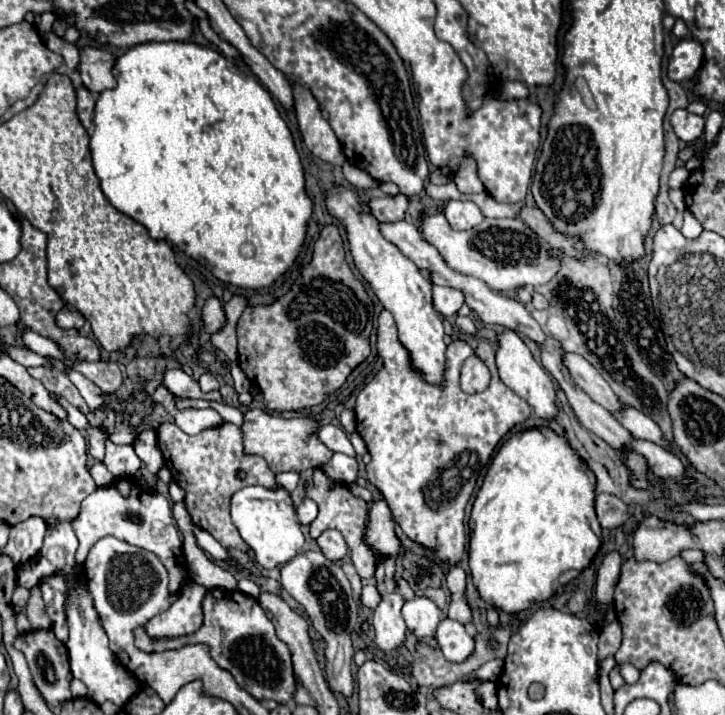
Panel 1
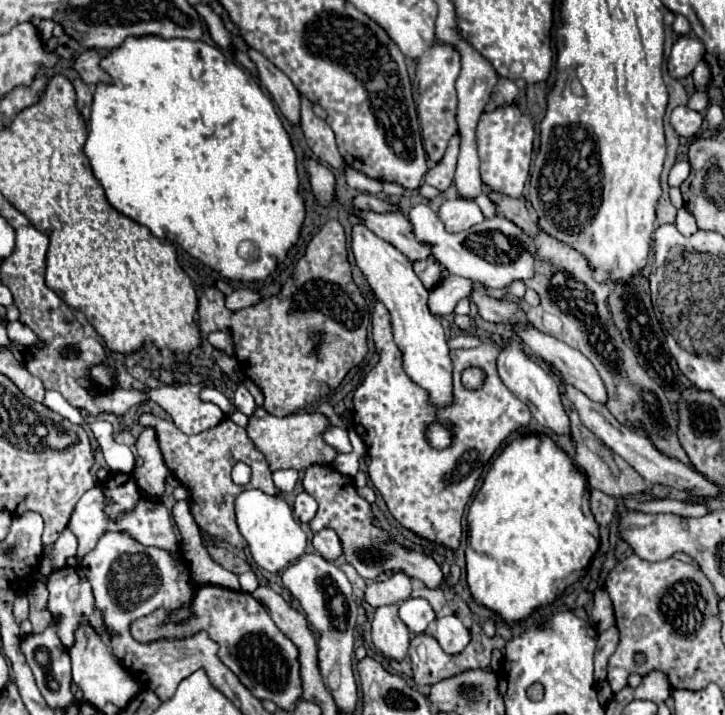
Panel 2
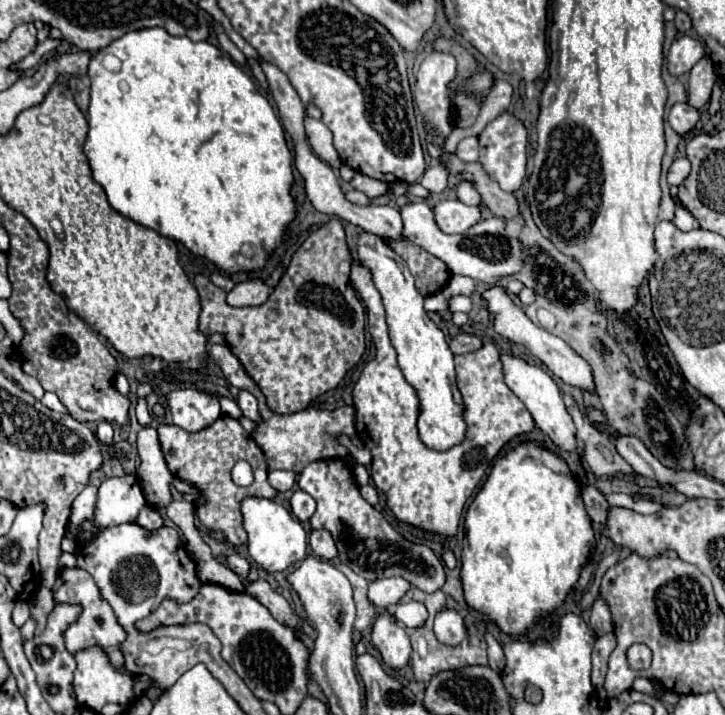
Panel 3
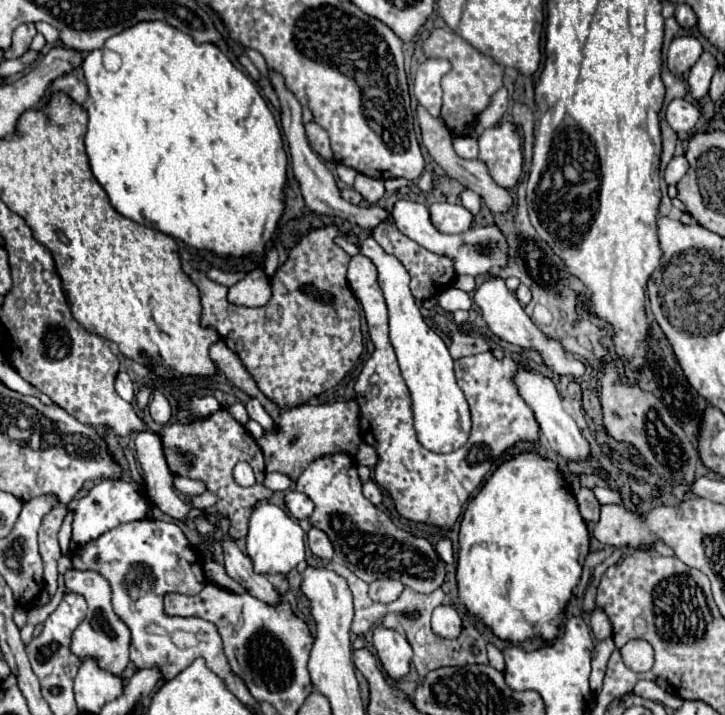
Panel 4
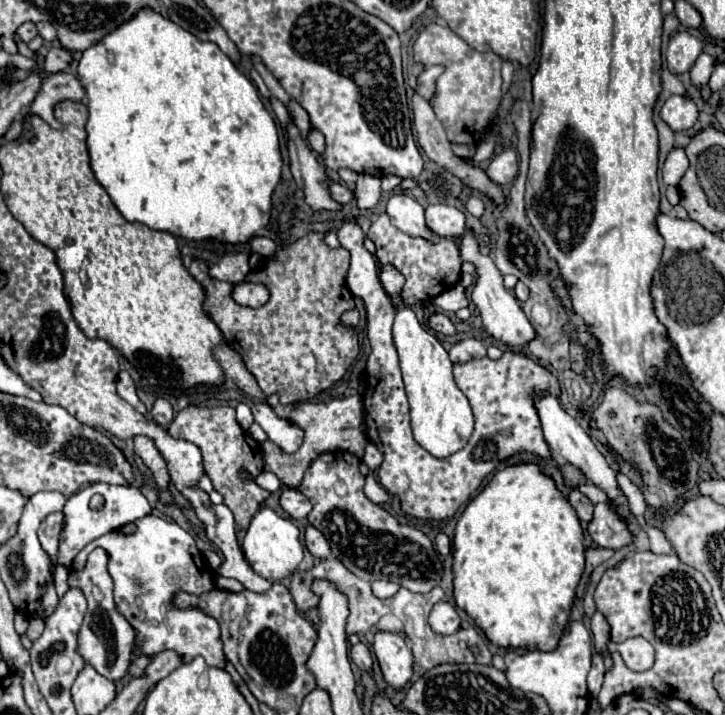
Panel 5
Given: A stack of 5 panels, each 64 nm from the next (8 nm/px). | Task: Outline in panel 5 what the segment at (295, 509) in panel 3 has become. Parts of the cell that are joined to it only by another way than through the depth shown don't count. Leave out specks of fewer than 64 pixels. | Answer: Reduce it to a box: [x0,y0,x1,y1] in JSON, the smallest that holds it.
[280,488,312,518]

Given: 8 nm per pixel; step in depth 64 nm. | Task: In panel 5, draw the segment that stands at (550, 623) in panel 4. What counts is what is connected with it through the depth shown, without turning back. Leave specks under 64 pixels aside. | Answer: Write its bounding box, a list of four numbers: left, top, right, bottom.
[452,464,584,652]

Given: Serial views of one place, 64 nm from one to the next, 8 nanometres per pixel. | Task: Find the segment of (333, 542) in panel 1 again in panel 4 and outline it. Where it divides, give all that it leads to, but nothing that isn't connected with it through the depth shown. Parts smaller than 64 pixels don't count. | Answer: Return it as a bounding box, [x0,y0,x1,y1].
[306,528,334,560]

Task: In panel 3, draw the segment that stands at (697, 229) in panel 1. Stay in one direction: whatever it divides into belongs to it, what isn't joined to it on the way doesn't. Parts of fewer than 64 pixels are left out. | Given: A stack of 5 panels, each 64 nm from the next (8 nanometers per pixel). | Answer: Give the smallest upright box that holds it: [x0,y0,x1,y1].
[674,206,696,232]

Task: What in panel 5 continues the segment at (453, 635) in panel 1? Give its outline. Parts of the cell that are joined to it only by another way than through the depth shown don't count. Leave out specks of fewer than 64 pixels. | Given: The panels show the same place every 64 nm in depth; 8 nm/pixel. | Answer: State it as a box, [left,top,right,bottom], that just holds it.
[428,602,460,634]

